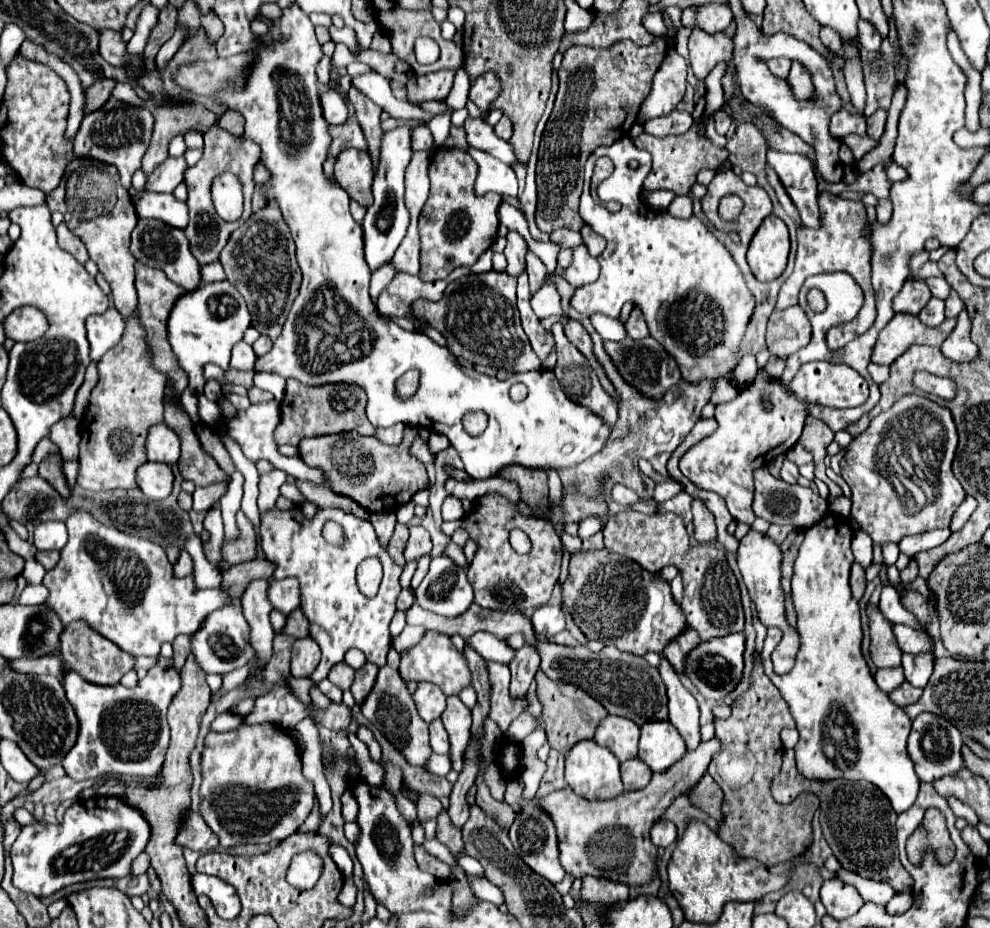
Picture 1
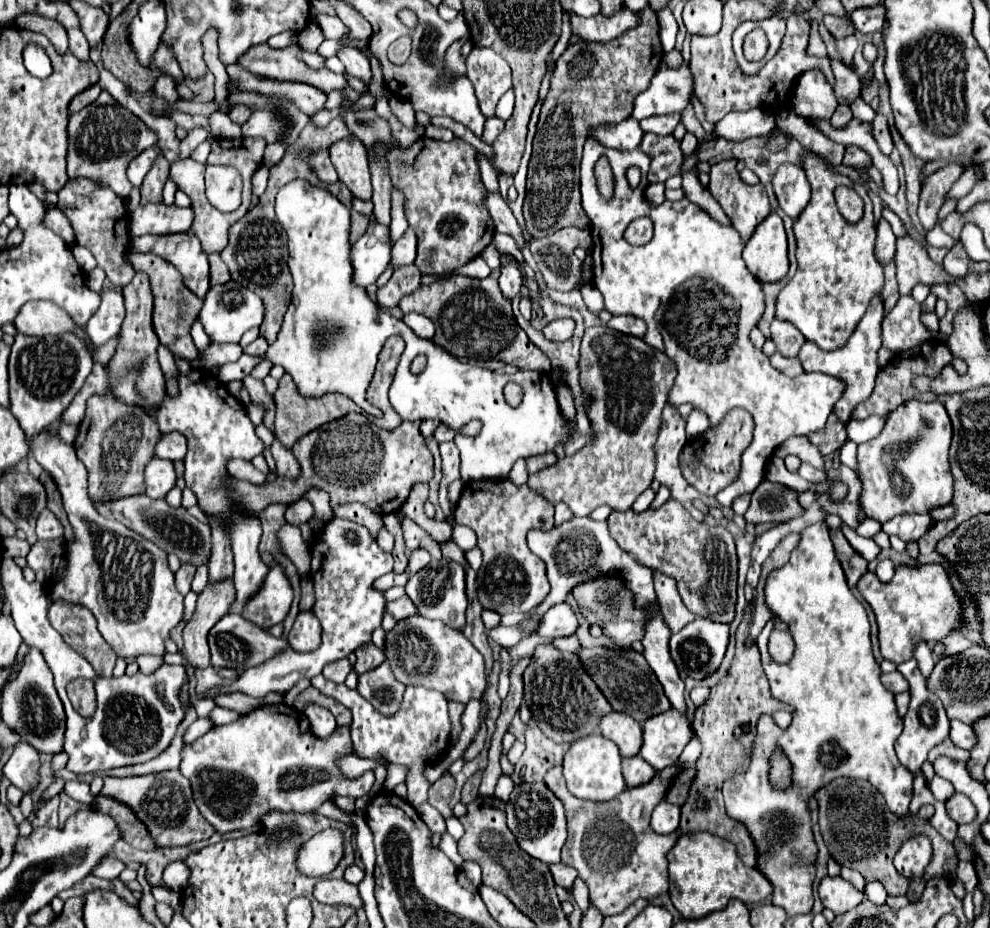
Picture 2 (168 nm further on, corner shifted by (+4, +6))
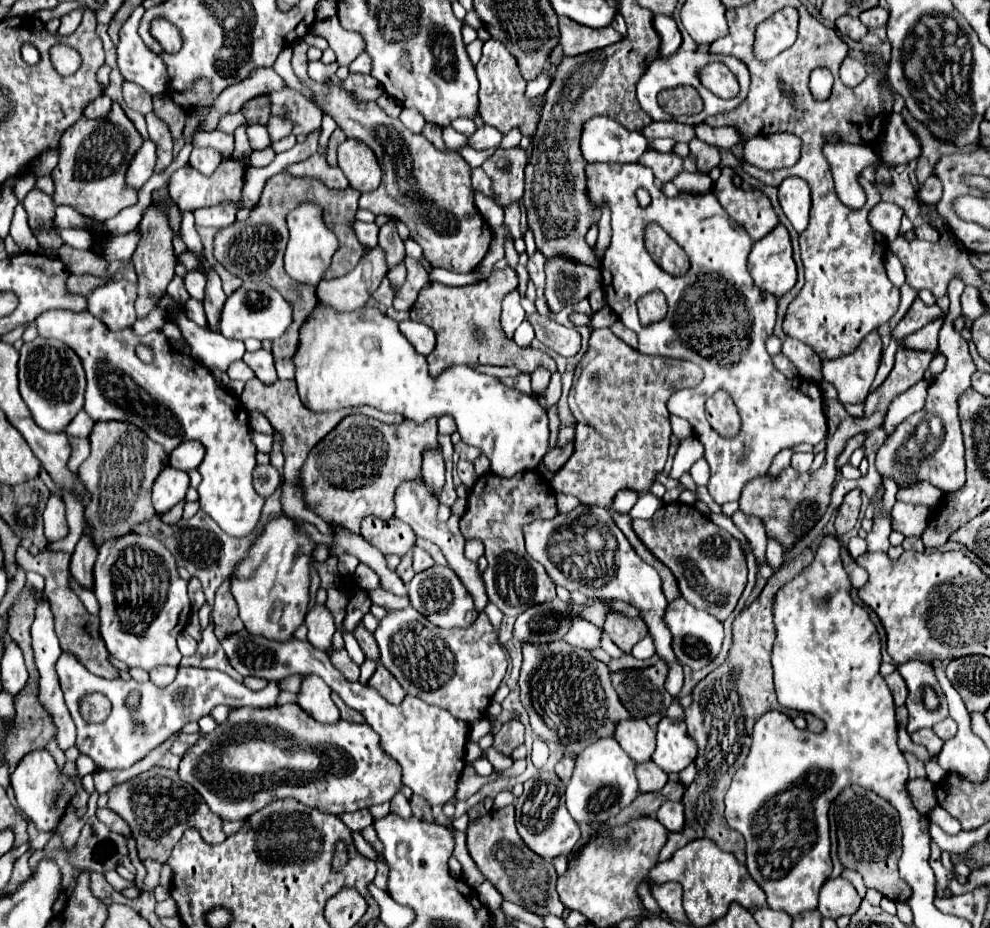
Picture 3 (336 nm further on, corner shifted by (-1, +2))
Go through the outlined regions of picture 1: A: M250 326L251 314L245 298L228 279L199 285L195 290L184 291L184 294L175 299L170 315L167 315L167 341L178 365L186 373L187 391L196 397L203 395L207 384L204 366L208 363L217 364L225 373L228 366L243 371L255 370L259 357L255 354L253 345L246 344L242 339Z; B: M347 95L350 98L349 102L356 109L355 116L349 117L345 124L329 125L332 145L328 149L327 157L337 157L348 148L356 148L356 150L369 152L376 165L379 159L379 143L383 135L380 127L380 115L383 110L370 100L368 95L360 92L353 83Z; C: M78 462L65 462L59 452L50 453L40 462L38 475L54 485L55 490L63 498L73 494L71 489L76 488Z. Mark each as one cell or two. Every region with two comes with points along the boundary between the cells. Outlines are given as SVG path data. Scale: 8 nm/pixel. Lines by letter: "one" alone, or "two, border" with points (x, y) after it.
A: two, border (242, 341), (239, 341), (231, 349), (228, 362), (230, 365)
B: two, border (355, 116), (367, 143), (367, 151)
C: two, border (63, 461), (62, 471), (67, 484), (71, 488)

